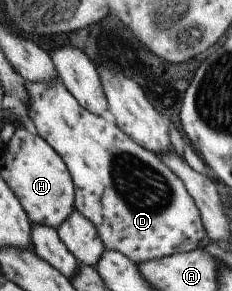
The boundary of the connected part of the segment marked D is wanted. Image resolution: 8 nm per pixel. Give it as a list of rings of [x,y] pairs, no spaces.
[[[60,78],[41,82],[25,80],[25,86],[30,96],[28,117],[67,163],[75,185],[75,207],[94,222],[108,250],[122,252],[139,264],[197,248],[205,231],[200,210],[185,189],[183,179],[170,166],[124,133],[110,117],[86,109]]]

